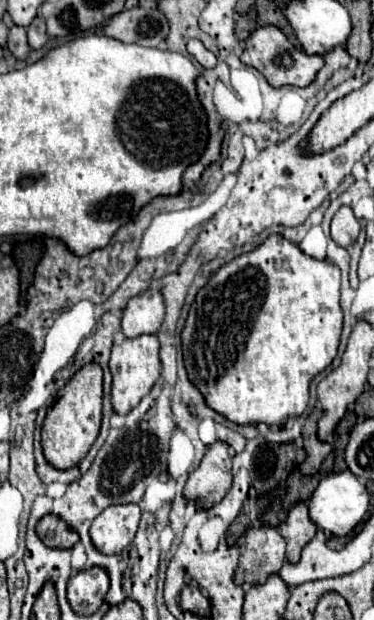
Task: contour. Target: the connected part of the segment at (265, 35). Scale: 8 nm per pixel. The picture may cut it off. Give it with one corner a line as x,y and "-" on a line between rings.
267,25
267,27
257,27
249,39
245,41
245,51
241,55
241,61
245,65
251,65
255,67
265,79
269,85
273,87
285,87
285,85
295,85
295,87
309,87
317,73
323,69
325,61
323,57
319,55
307,55
305,51
297,51
289,39
283,35
281,29
273,27
273,25

